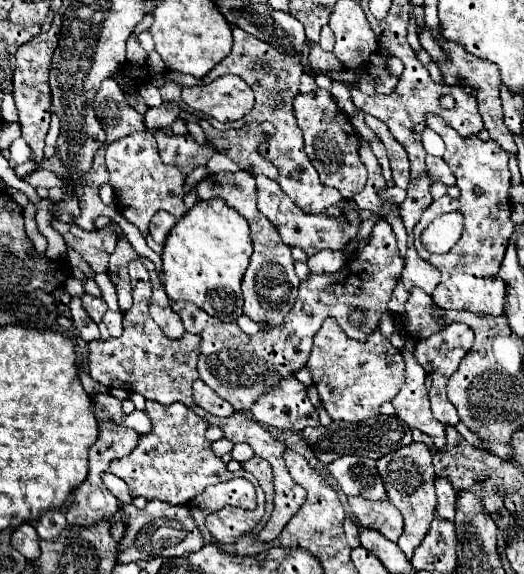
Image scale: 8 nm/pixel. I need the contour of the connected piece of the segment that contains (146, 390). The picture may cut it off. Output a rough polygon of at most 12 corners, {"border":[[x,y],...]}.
{"border":[[129,262],[123,336],[89,342],[91,378],[197,410],[201,336],[169,340],[147,312],[151,282]]}

